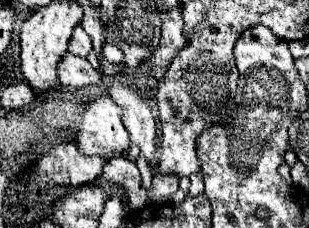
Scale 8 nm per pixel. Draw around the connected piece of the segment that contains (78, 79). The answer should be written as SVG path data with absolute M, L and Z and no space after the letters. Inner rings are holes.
M66 53L66 57L60 61L58 73L60 73L60 83L70 87L86 87L102 81L100 71L96 71L88 63L88 59L76 57L72 53Z

